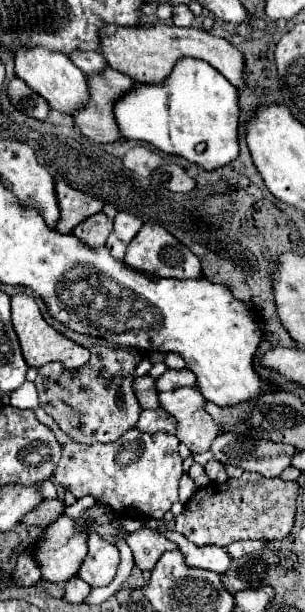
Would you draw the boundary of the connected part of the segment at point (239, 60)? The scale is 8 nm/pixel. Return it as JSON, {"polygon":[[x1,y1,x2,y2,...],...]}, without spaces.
{"polygon":[[157,23,153,27,107,25,101,31,101,45,103,45,101,53,105,55,109,65,115,71,121,71,121,73,133,77,139,83,159,85,161,81,165,81,165,77,169,77,169,73,173,71,173,65,177,65,177,61,181,57,197,57,197,59,213,65,237,89,245,89,245,57,243,57,243,53,239,53,237,47,233,47,227,39,213,37,203,29,177,27,177,25,165,25,165,23]]}

